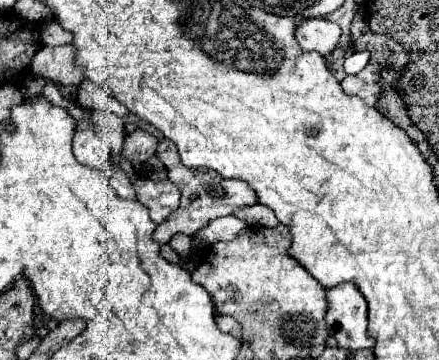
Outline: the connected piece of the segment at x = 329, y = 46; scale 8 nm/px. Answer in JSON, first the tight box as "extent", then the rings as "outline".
{"extent":[295,17,341,57],"outline":[[[323,17],[305,19],[295,27],[295,41],[299,43],[301,51],[317,51],[327,57],[339,43],[341,27],[333,21]]]}

